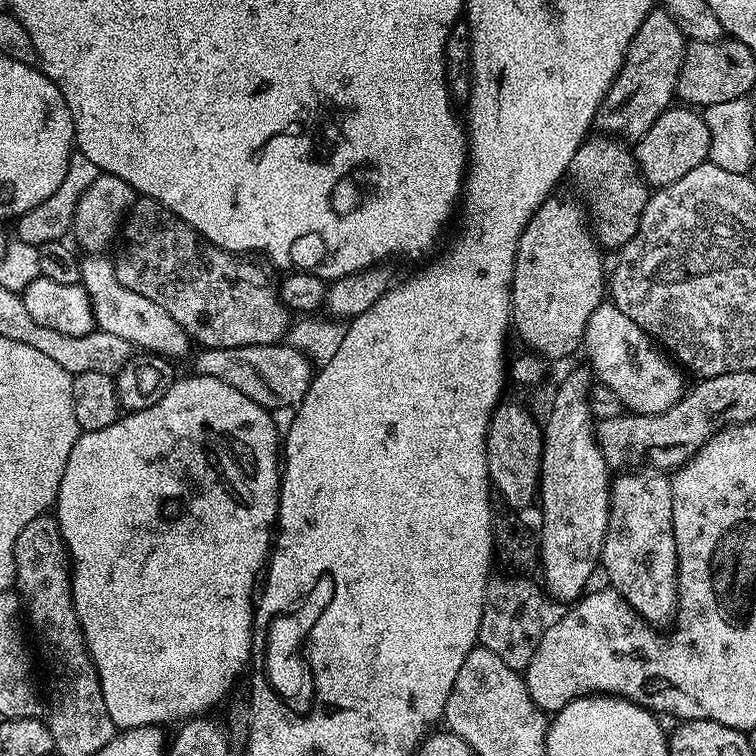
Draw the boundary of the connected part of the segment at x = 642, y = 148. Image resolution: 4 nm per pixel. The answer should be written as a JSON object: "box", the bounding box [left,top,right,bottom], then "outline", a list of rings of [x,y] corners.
{"box":[634,106,711,186],"outline":[[[673,106],[664,111],[654,126],[650,126],[650,130],[635,141],[634,155],[640,163],[640,173],[649,185],[663,186],[678,182],[678,178],[706,163],[711,146],[710,126],[703,115],[692,106]]]}

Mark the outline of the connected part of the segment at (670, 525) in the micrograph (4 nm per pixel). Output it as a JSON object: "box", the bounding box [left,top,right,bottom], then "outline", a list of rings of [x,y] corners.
{"box":[602,474,680,626],"outline":[[[648,474],[652,476],[628,476],[624,480],[624,485],[619,485],[618,499],[615,501],[612,510],[612,522],[608,529],[608,537],[604,543],[604,554],[602,557],[602,572],[608,575],[607,583],[615,588],[620,593],[620,597],[633,609],[642,619],[644,623],[653,626],[661,626],[660,624],[673,623],[674,617],[678,612],[678,605],[680,602],[680,577],[678,575],[680,570],[680,563],[676,557],[676,538],[674,528],[674,498],[672,497],[672,481],[664,474]]]}

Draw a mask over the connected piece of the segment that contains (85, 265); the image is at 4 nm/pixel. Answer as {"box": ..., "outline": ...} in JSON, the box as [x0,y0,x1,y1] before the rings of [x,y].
{"box":[80,254,190,358],"outline":[[[88,254],[81,259],[80,265],[80,284],[88,292],[95,327],[99,331],[126,338],[126,342],[130,342],[137,349],[146,348],[144,350],[149,353],[165,354],[170,358],[180,356],[187,350],[190,338],[182,330],[182,326],[178,326],[178,322],[174,322],[174,318],[170,318],[170,314],[162,310],[162,306],[150,302],[150,298],[123,284],[116,273],[115,263],[109,257],[107,260],[104,254]]]}

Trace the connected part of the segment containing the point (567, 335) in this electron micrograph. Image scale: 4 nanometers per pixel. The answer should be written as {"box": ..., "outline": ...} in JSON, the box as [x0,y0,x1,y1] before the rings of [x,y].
{"box":[512,194,606,360],"outline":[[[553,194],[544,200],[540,209],[530,218],[526,230],[522,230],[512,279],[512,318],[515,331],[518,330],[526,339],[533,340],[538,347],[545,348],[554,360],[560,360],[571,352],[581,351],[590,316],[606,300],[605,253],[590,227],[589,217],[581,201],[579,204],[572,196],[560,195]]]}

